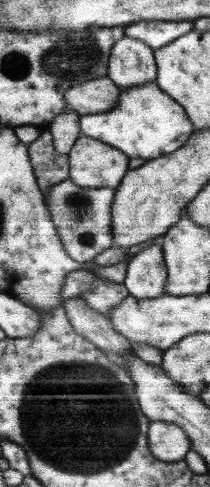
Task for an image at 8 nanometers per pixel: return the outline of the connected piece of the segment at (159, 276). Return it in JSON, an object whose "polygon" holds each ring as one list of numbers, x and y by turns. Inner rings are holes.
{"polygon":[[162,243,147,246,129,262,123,285,137,299,153,299,166,294,168,270]]}

